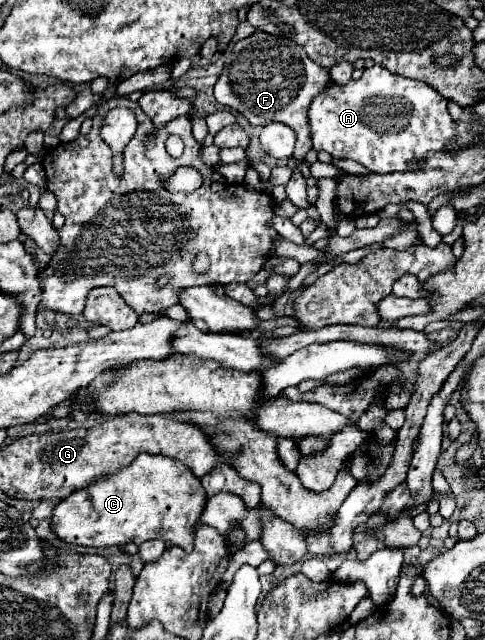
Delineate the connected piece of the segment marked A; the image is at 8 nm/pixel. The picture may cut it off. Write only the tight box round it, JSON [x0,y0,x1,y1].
[308,63,454,173]

